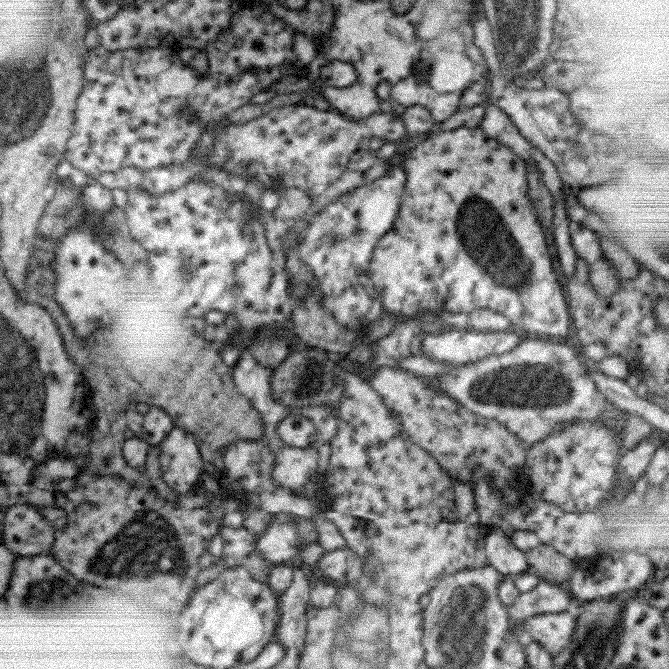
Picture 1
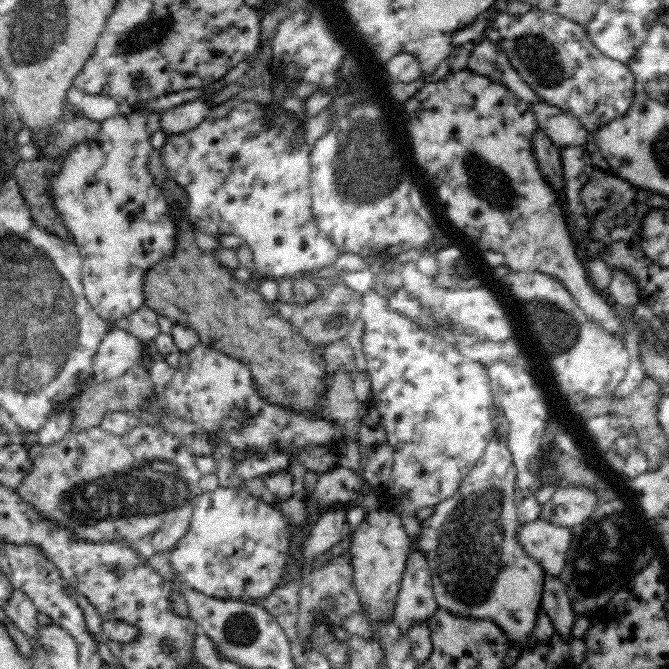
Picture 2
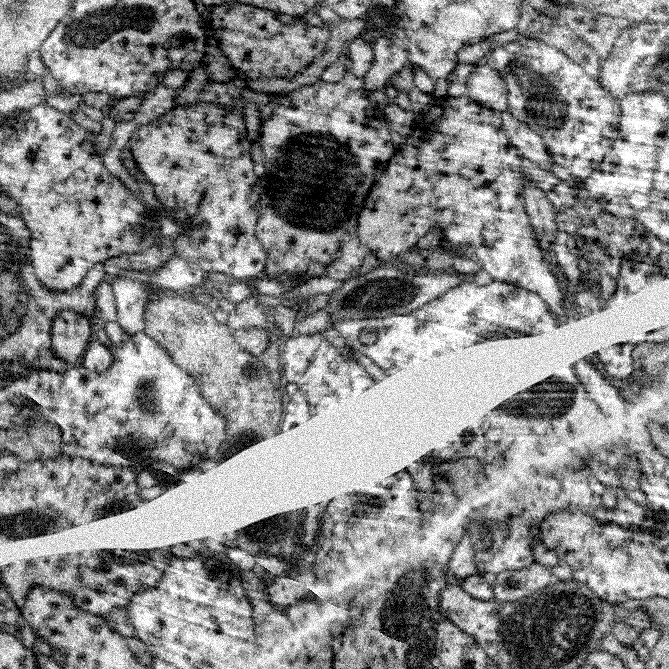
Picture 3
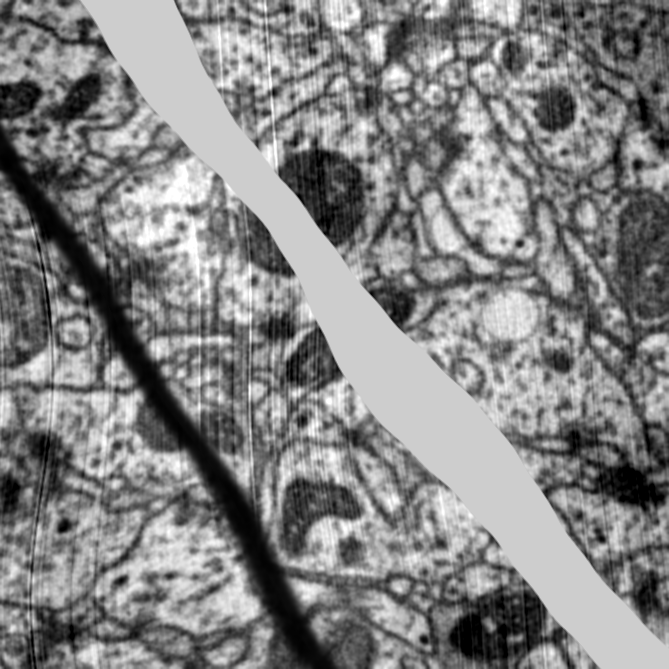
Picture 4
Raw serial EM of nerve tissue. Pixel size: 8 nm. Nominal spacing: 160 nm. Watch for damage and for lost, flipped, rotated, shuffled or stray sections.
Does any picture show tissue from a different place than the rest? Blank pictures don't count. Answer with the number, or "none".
none

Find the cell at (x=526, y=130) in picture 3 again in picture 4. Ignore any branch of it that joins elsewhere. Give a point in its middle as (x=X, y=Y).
(x=515, y=129)

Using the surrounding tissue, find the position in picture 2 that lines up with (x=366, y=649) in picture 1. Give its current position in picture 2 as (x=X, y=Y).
(x=374, y=567)

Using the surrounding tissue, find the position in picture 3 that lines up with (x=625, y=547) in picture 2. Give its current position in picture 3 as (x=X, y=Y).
(x=564, y=632)

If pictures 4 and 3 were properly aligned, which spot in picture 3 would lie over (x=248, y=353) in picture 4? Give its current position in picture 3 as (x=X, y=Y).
(x=281, y=304)

